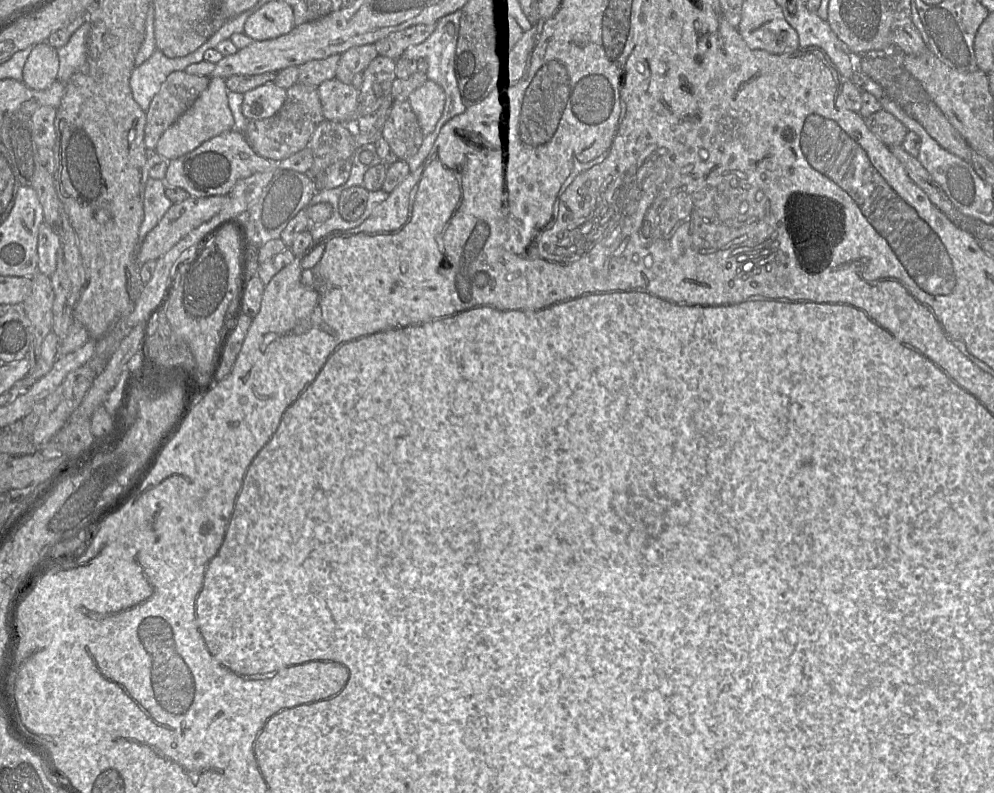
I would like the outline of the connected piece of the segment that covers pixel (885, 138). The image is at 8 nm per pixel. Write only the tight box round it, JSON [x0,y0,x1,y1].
[864,109,907,146]

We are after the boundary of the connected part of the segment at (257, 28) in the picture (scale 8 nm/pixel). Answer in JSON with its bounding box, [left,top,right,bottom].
[244,1,294,41]

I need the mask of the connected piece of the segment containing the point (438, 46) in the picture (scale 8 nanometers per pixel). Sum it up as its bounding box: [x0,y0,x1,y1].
[401,9,466,171]

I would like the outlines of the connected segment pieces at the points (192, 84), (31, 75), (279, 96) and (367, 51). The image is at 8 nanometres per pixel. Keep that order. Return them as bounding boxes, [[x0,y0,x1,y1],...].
[[144,72,210,151],[23,42,59,90],[242,82,287,120],[335,44,378,84]]

